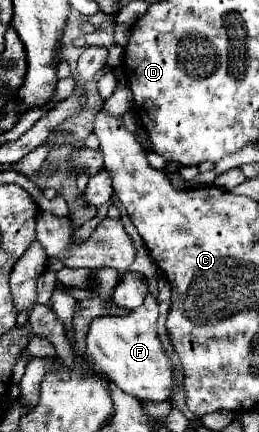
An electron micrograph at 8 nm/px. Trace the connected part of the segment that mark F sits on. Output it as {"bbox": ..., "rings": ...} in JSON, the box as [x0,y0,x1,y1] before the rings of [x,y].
{"bbox":[86,295,174,401],"rings":[[[152,295],[126,317],[98,317],[86,337],[86,357],[124,393],[140,401],[172,401],[174,397],[174,363],[164,353],[156,335],[158,303]]]}

